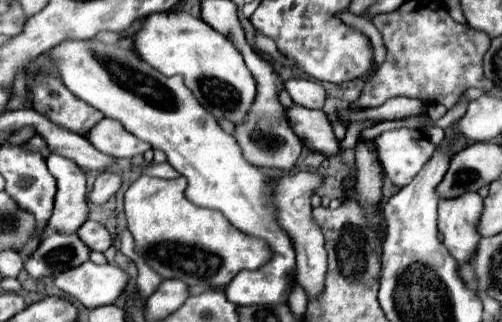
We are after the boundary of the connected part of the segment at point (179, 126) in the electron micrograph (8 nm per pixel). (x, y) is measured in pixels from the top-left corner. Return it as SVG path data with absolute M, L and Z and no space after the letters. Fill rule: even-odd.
M62 41L52 49L52 59L64 85L82 101L102 111L104 117L116 119L138 139L162 149L168 163L188 179L186 197L200 207L222 211L222 215L240 231L266 239L274 257L256 271L240 271L226 287L228 301L236 305L278 305L288 301L292 273L296 269L292 241L272 221L268 207L266 177L250 165L240 145L228 135L218 121L204 111L192 91L180 77L164 77L144 63L136 53L110 47L100 41Z

